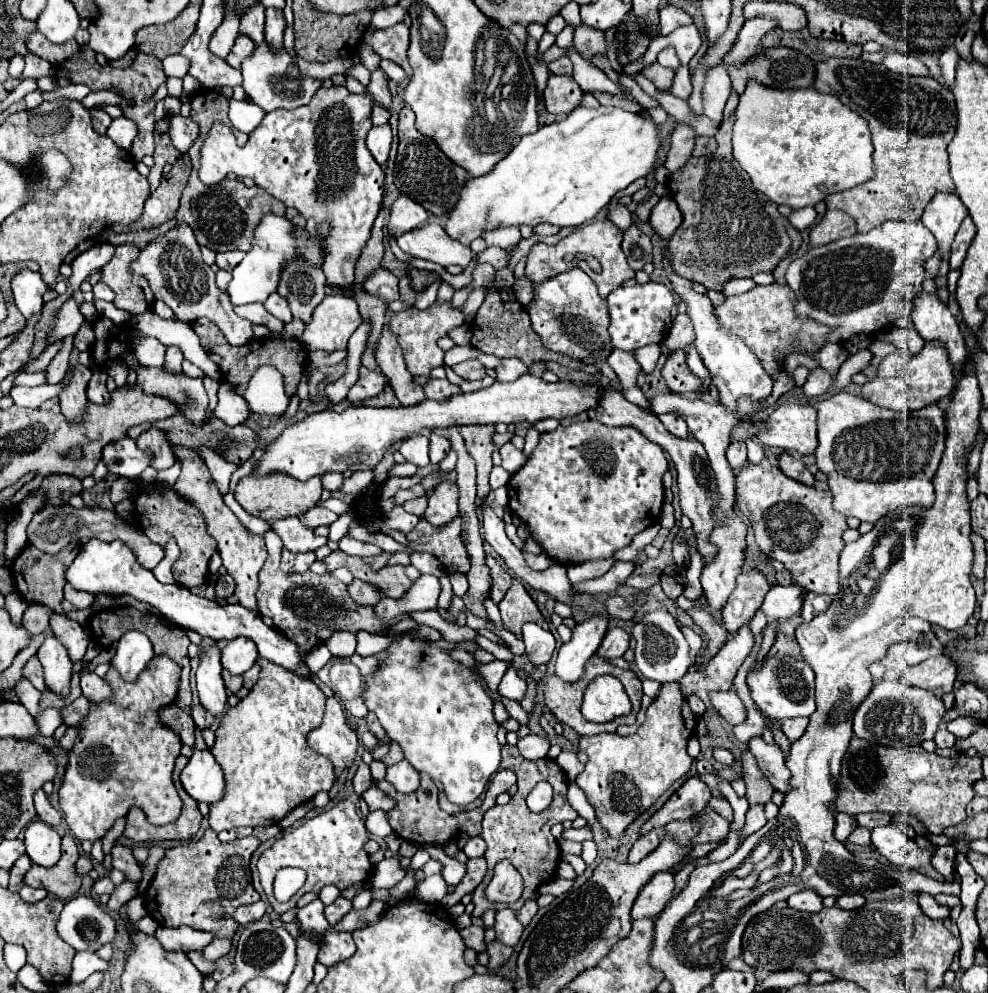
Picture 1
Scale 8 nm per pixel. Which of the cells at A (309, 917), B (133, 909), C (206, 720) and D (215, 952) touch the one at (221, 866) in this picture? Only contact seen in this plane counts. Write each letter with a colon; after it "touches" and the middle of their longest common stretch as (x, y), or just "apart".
A: apart
B: touches (143, 904)
C: apart
D: touches (223, 940)

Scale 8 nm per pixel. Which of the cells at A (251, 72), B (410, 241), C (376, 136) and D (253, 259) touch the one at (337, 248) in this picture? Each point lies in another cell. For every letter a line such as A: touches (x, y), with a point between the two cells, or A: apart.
A: touches (297, 106)
B: apart
C: touches (370, 151)
D: touches (323, 244)

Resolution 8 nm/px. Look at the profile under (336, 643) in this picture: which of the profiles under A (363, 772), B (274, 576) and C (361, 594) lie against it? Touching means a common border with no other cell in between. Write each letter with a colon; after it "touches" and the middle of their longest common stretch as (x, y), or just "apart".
A: apart
B: touches (338, 630)
C: apart

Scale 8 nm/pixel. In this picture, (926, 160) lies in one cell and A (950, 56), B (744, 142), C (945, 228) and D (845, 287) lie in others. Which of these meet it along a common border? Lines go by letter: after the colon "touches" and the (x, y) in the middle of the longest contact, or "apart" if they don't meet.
A: touches (942, 84)
B: touches (869, 131)
C: touches (931, 198)
D: touches (886, 221)

